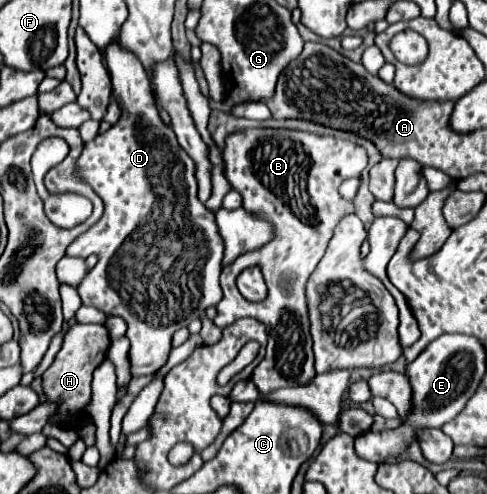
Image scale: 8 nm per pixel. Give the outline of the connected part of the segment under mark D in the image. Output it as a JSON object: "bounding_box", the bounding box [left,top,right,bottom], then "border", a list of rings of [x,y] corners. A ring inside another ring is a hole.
{"bounding_box":[67,41,223,377],"border":[[[111,41],[103,57],[113,81],[113,99],[119,103],[121,117],[109,131],[99,133],[93,141],[85,143],[75,175],[103,199],[105,211],[89,231],[69,245],[67,255],[83,259],[89,255],[99,257],[99,263],[85,275],[77,291],[85,305],[95,305],[105,315],[125,319],[125,335],[131,343],[129,369],[131,377],[139,377],[151,375],[163,367],[171,351],[173,333],[199,319],[207,307],[217,305],[221,299],[219,275],[223,269],[223,239],[215,229],[215,215],[197,199],[195,161],[179,147],[173,129],[159,117],[145,67],[139,63],[135,53],[123,49],[119,41]]]}

